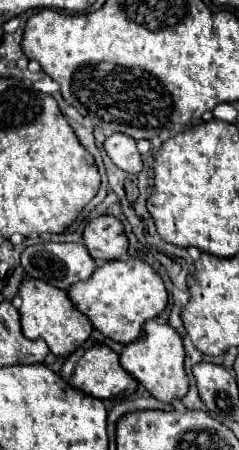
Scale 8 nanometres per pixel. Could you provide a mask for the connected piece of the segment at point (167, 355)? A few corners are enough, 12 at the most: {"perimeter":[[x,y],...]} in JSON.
{"perimeter":[[147,321],[121,365],[161,403],[189,393],[185,347]]}

